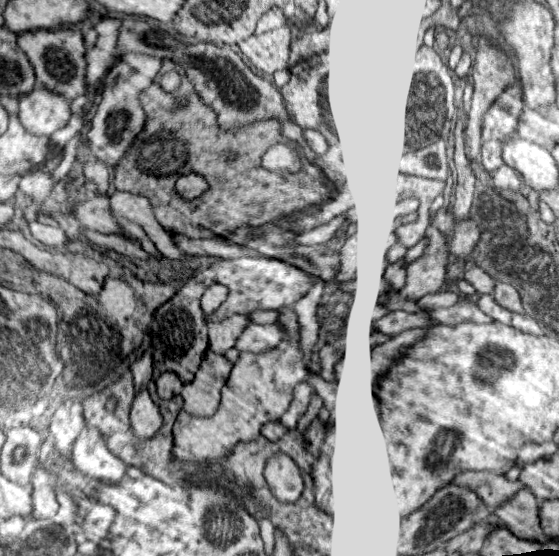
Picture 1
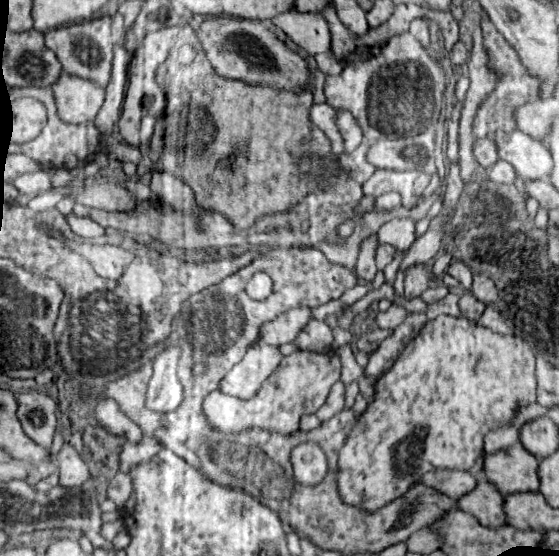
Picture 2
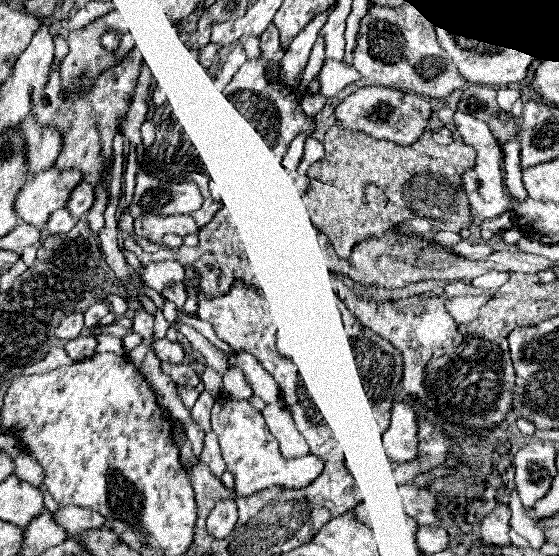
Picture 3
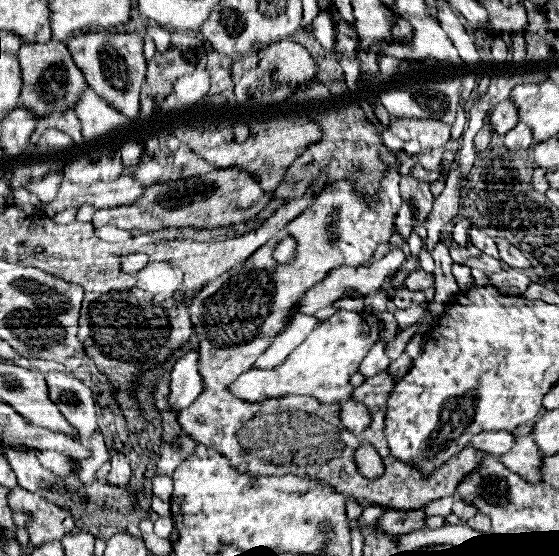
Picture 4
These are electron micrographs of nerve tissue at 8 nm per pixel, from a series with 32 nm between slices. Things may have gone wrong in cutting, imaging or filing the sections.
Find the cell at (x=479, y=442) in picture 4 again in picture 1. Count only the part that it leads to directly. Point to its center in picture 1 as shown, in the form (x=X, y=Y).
(x=496, y=490)

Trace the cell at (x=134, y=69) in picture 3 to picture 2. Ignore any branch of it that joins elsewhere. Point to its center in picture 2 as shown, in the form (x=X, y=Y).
(x=517, y=87)

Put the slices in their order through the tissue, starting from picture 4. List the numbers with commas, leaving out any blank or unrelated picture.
4, 3, 2, 1

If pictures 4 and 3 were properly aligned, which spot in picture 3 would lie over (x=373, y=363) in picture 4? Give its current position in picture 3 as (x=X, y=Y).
(x=215, y=460)

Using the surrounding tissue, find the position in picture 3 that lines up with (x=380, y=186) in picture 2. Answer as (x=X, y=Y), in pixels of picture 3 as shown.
(x=182, y=228)

